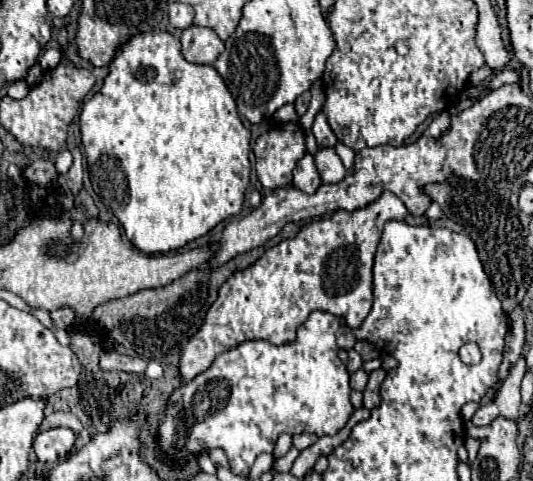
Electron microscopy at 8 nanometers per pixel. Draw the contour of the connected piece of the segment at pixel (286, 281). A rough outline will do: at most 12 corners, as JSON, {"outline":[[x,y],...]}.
{"outline":[[386,190],[302,226],[222,284],[182,380],[244,340],[292,342],[314,310],[372,308]]}

